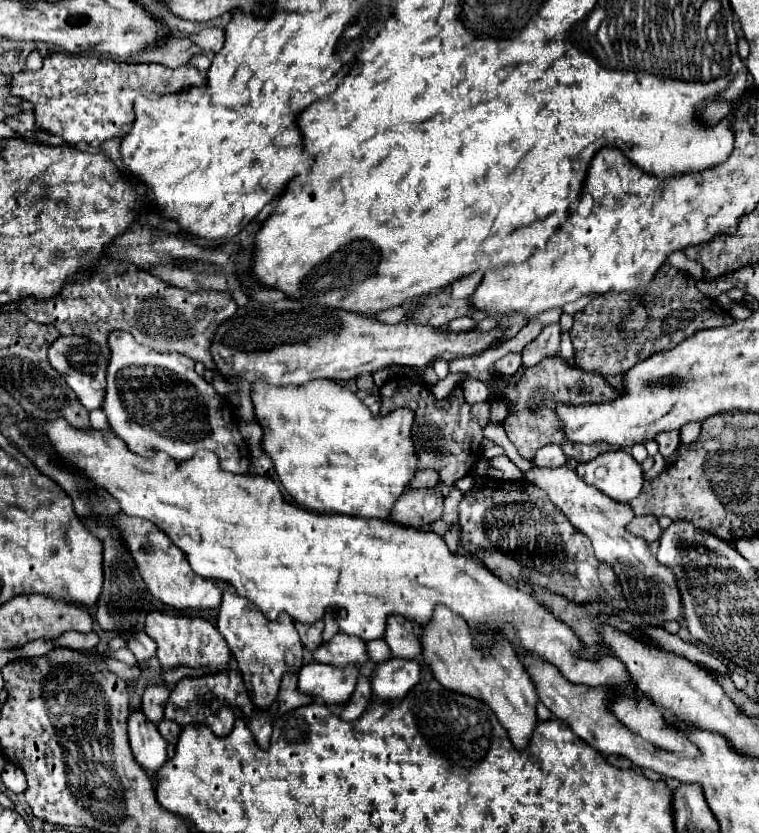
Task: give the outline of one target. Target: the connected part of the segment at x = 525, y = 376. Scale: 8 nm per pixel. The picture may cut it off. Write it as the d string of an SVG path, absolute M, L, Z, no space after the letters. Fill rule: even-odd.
M549 357L549 359L543 359L535 367L521 367L515 375L509 375L507 379L497 377L495 381L501 383L501 385L497 385L499 395L509 405L509 415L503 421L503 427L507 431L509 441L517 447L521 457L529 459L535 455L535 451L539 447L551 445L551 443L561 445L563 453L569 459L575 459L577 463L591 461L593 457L597 457L599 453L605 451L605 445L577 445L577 443L569 443L565 437L561 437L561 427L557 425L557 413L555 413L557 401L561 401L565 405L581 405L581 403L589 403L593 399L603 401L603 397L607 397L607 401L611 401L613 397L617 397L617 387L613 387L609 381L605 383L607 387L603 387L603 377L599 377L595 373L591 373L591 375L583 373L577 367L571 367L561 357ZM591 381L601 381L601 385L599 383L595 385Z

